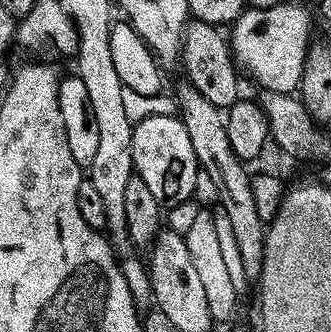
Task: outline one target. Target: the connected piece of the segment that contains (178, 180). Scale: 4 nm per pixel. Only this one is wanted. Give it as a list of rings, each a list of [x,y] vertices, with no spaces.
[[[150,115],[133,124],[132,168],[135,176],[150,187],[160,206],[180,205],[183,201],[193,200],[198,166],[194,147],[190,147],[190,135],[186,135],[186,127],[179,116]]]

